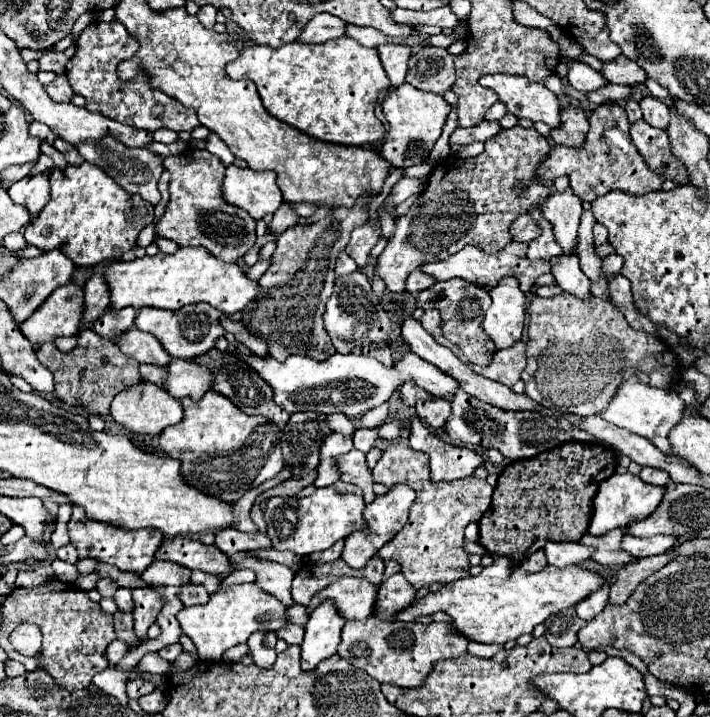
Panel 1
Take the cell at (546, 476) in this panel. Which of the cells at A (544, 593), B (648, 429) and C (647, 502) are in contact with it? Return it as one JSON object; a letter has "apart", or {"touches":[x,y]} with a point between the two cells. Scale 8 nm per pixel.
{"A":{"touches":[510,560]},"B":"apart","C":{"touches":[595,496]}}

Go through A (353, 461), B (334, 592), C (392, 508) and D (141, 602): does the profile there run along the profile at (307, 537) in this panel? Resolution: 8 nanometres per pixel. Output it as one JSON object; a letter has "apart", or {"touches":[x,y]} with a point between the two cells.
{"A":{"touches":[358,488]},"B":"apart","C":{"touches":[363,519]},"D":"apart"}

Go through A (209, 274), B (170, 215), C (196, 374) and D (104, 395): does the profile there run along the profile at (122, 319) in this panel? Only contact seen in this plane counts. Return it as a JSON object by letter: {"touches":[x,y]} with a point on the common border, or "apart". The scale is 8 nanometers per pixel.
{"A":{"touches":[124,308]},"B":"apart","C":"apart","D":{"touches":[101,335]}}

